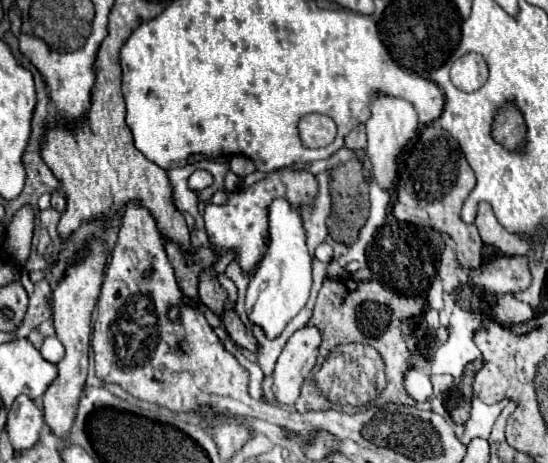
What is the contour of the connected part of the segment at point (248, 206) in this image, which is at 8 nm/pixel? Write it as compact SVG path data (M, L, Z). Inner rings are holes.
M280 168L270 172L266 178L254 182L250 188L242 192L230 192L228 202L222 206L206 204L204 208L204 228L208 234L208 240L228 252L236 252L240 270L244 274L252 274L260 260L264 258L264 252L268 250L268 204L276 196L284 196L290 204L296 204L296 208L302 210L302 206L312 206L314 198L318 194L318 182L312 172L306 168L294 170L294 168Z

